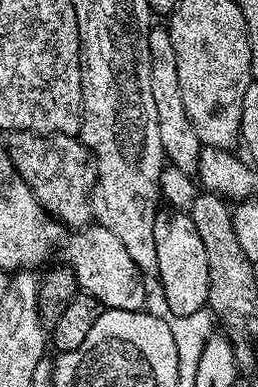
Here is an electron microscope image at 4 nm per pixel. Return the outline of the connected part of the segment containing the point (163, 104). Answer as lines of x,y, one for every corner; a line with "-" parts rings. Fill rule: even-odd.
149,28
150,43
150,91
154,98
154,107
158,110
158,136
162,139
162,147
167,164
178,167
178,171
195,174
199,167
201,143
198,131
194,131
194,123
190,123
190,115
186,115
186,106
182,100
182,90
178,83
178,59
174,56
174,43
170,43
167,28

